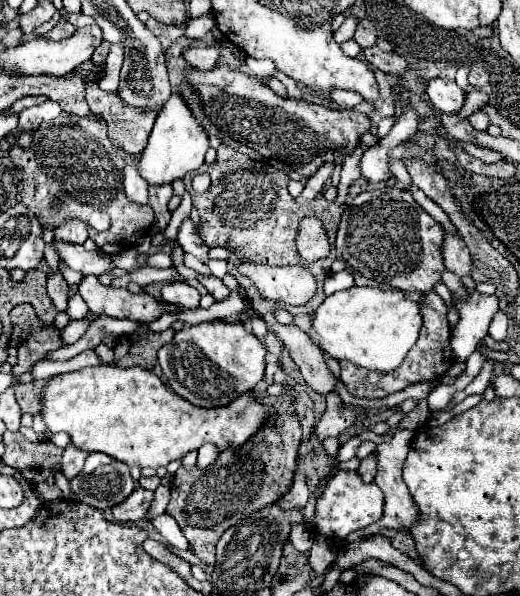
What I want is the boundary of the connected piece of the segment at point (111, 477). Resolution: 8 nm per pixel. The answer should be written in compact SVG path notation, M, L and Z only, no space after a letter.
M92 452L82 474L70 480L70 490L78 502L106 512L132 494L134 480L126 464L102 452Z

